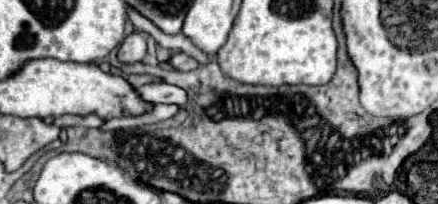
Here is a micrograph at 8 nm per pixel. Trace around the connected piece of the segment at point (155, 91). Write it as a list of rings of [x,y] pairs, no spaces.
[[[163,82],[145,84],[145,86],[137,88],[137,94],[147,104],[177,104],[179,108],[183,108],[187,102],[187,94],[181,88],[163,84]]]

